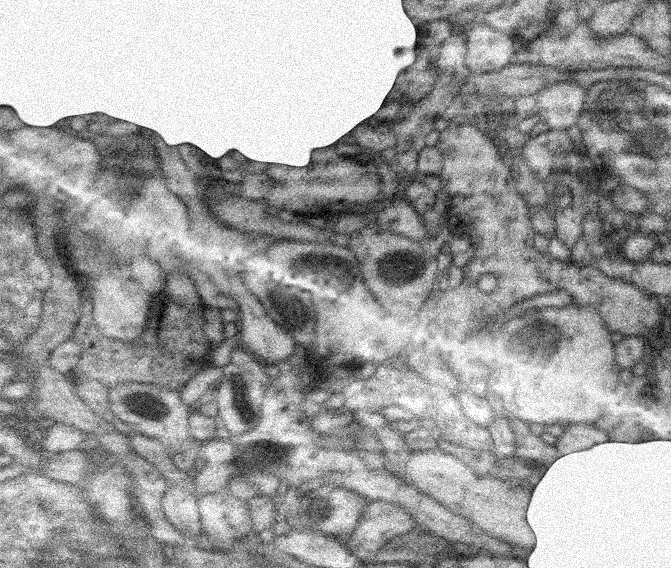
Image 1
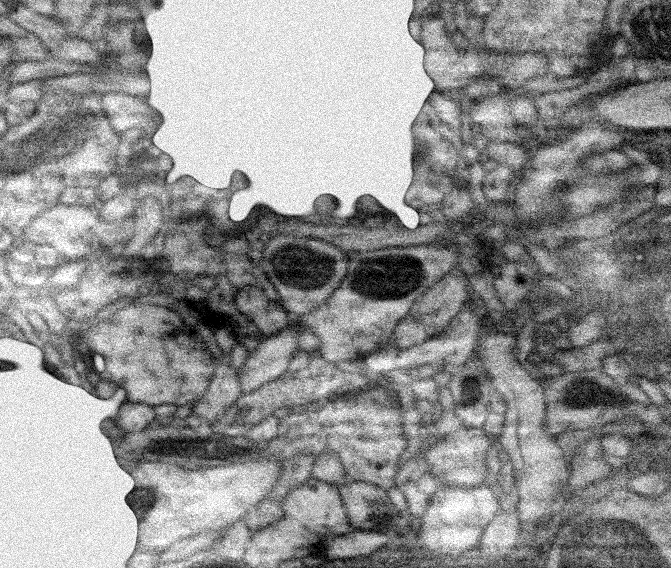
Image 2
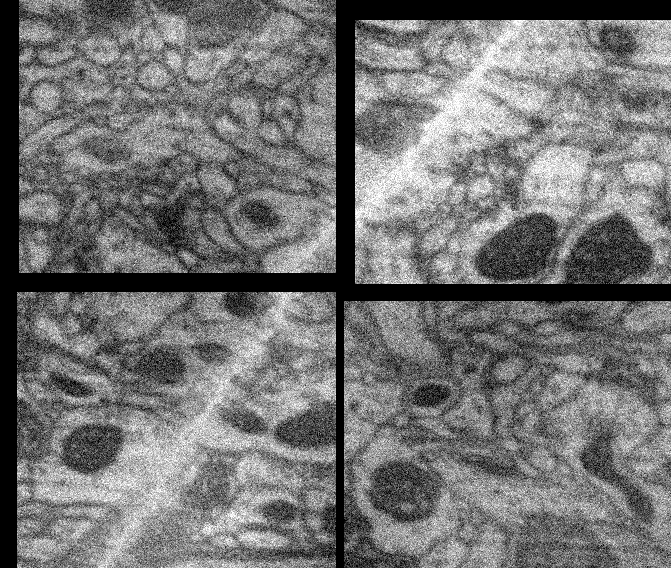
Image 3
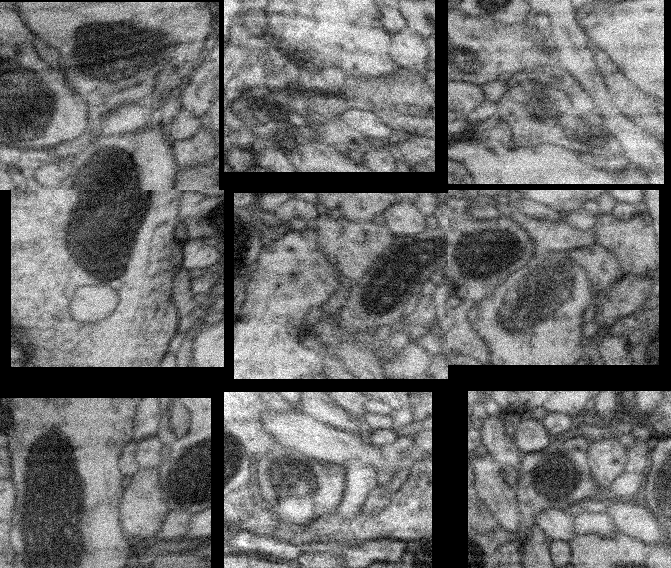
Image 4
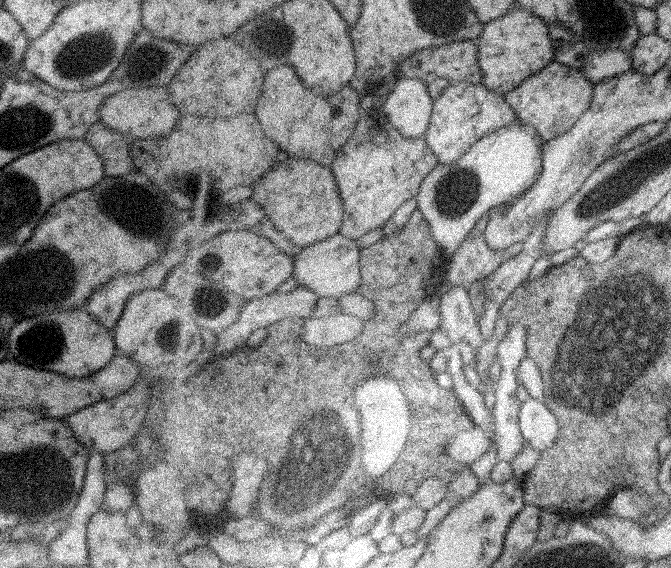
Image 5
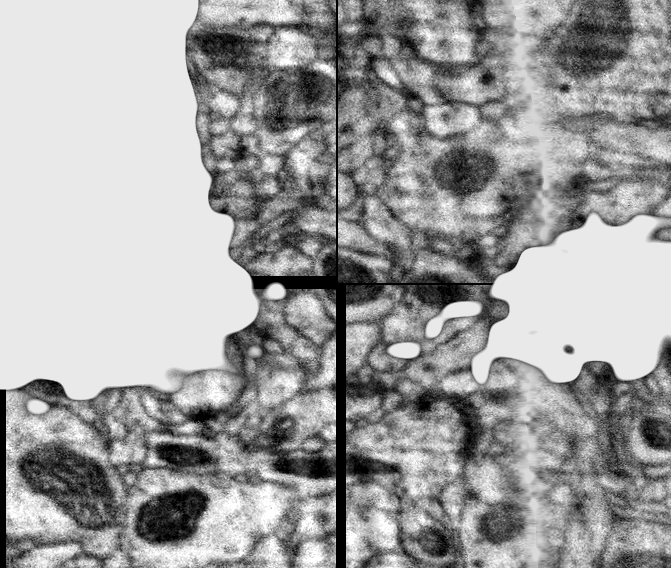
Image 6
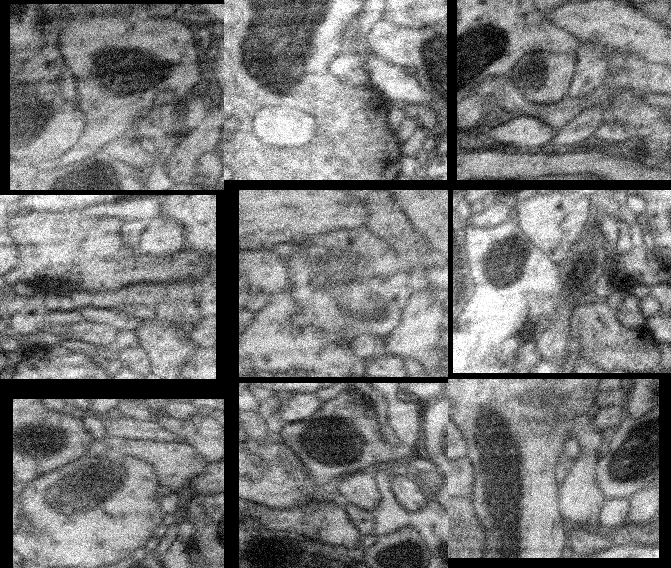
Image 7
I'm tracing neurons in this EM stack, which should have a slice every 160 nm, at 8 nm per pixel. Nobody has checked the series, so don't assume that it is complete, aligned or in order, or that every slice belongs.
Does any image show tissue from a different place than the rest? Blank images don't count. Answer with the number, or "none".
5

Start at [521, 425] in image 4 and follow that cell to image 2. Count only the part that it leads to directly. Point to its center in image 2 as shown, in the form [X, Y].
[135, 417]

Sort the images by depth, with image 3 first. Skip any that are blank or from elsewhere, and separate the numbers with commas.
3, 6, 2, 1, 7, 4

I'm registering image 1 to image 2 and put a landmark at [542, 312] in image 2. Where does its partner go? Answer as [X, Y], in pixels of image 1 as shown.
[175, 317]

